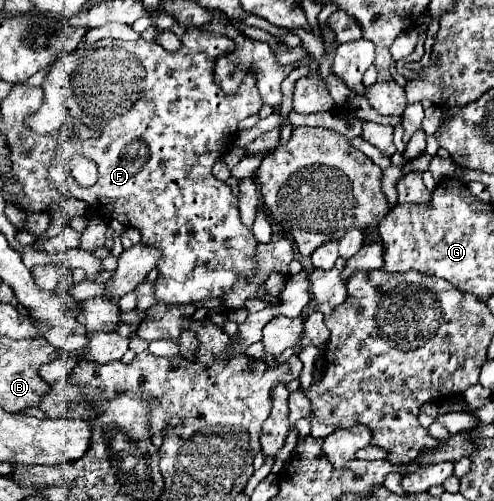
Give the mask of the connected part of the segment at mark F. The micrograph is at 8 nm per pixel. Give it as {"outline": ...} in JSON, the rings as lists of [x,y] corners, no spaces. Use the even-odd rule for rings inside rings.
{"outline":[[[186,30],[186,34],[182,36],[182,46],[176,52],[168,52],[162,50],[160,44],[156,42],[146,42],[146,40],[136,40],[136,42],[124,42],[124,40],[114,40],[114,38],[106,38],[106,40],[98,40],[94,44],[82,44],[78,50],[62,56],[56,60],[56,64],[52,64],[50,72],[46,74],[44,82],[42,82],[42,90],[44,90],[44,100],[42,106],[38,108],[38,112],[30,114],[26,118],[26,126],[36,132],[36,134],[54,134],[58,136],[58,146],[56,146],[56,154],[52,160],[52,166],[48,170],[48,176],[52,176],[52,186],[56,190],[68,188],[70,194],[78,200],[84,200],[92,210],[102,212],[106,218],[114,218],[118,222],[122,222],[126,228],[138,228],[142,232],[142,244],[150,242],[158,248],[162,248],[162,258],[158,262],[158,280],[154,282],[156,286],[156,298],[164,300],[168,304],[194,304],[198,300],[208,300],[208,298],[220,298],[224,294],[224,290],[230,290],[230,286],[234,284],[234,278],[238,278],[238,274],[254,274],[254,246],[258,244],[252,230],[246,228],[240,220],[240,212],[238,212],[238,198],[232,194],[230,186],[226,182],[220,182],[212,176],[212,166],[216,160],[220,160],[224,156],[224,152],[228,152],[230,148],[230,138],[236,136],[238,130],[238,122],[258,114],[260,106],[262,106],[262,98],[258,94],[256,88],[256,78],[252,74],[246,74],[242,80],[242,86],[238,88],[238,92],[234,94],[226,94],[220,86],[216,86],[214,82],[214,64],[218,60],[218,56],[228,54],[234,50],[234,40],[226,38],[222,34],[216,32],[208,32],[208,30]],[[72,120],[82,120],[84,126],[88,126],[90,130],[98,132],[98,140],[92,144],[76,144],[76,134],[72,132]],[[76,152],[86,154],[86,158],[90,158],[92,162],[96,162],[98,166],[98,180],[94,186],[84,188],[84,186],[76,186],[76,178],[72,176],[70,168],[68,168],[68,158]]]}

